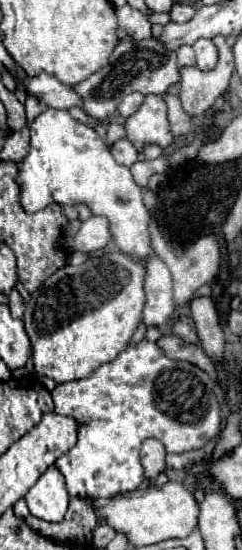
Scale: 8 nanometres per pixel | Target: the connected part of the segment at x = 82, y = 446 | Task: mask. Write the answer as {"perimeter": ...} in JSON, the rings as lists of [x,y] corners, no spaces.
{"perimeter":[[[148,339],[128,345],[126,351],[122,351],[114,361],[100,365],[90,377],[56,385],[52,391],[52,401],[56,413],[78,421],[76,445],[54,463],[54,467],[64,475],[70,497],[112,497],[116,493],[126,493],[128,489],[138,489],[146,479],[144,467],[138,459],[144,439],[154,437],[162,441],[166,453],[184,453],[202,449],[220,429],[220,407],[214,395],[214,383],[208,373],[188,361],[168,359],[164,351]]]}

